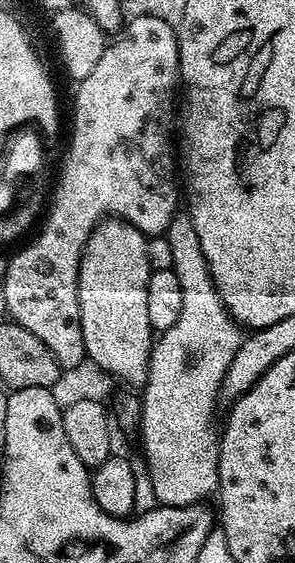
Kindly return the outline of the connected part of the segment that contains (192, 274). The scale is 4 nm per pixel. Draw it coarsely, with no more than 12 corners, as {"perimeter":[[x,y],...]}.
{"perimeter":[[190,214],[165,234],[181,285],[154,340],[137,431],[154,502],[219,486],[211,432],[245,335]]}

